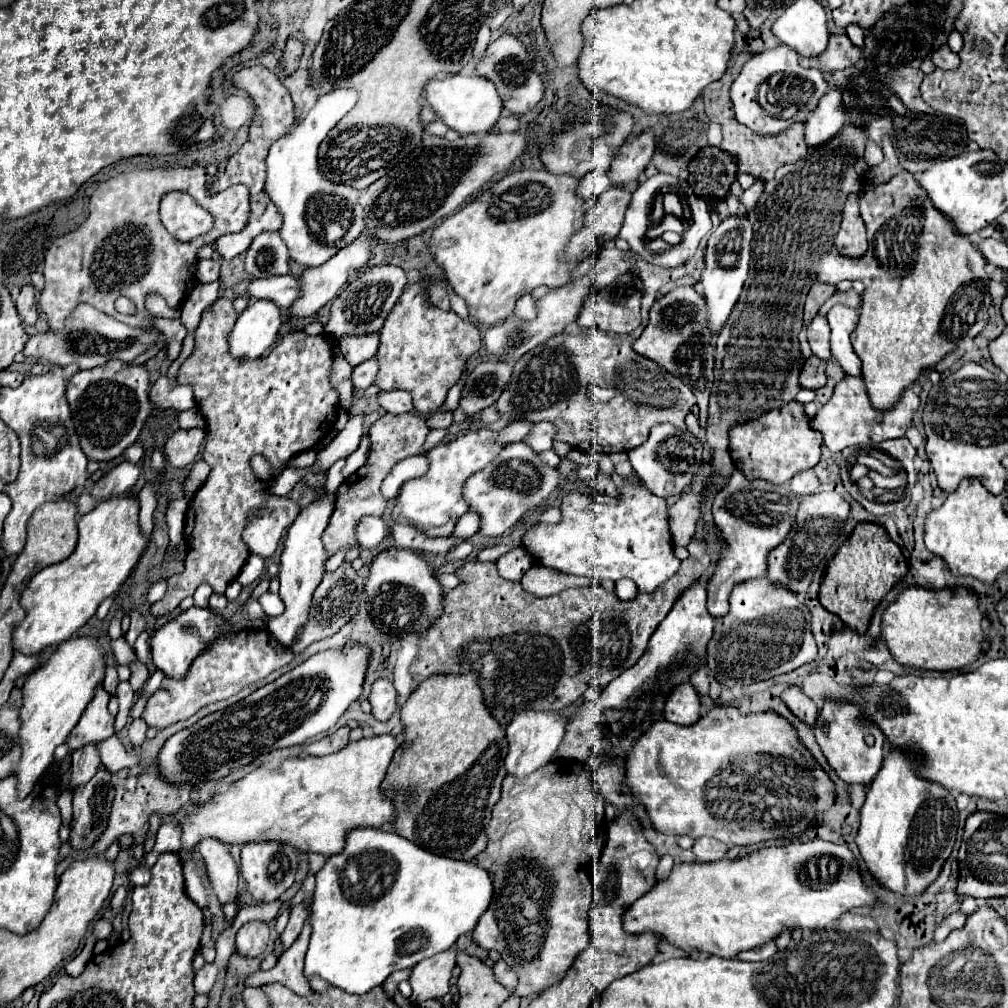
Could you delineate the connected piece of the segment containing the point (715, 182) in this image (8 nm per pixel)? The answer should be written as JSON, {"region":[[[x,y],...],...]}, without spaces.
{"region":[[[693,158],[689,162],[687,182],[693,186],[693,192],[699,198],[725,198],[729,194],[731,184],[735,182],[735,176],[737,176],[735,160],[723,164],[719,160]]]}

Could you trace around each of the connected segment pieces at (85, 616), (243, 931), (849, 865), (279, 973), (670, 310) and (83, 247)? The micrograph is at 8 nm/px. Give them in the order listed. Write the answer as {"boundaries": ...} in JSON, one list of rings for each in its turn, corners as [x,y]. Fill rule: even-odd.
{"boundaries":[[[[117,496],[117,498],[99,502],[95,506],[95,510],[91,510],[89,514],[85,514],[79,520],[79,542],[77,542],[75,552],[69,558],[65,558],[63,562],[57,562],[53,566],[39,570],[37,574],[33,574],[25,592],[21,594],[21,608],[25,610],[27,616],[13,628],[13,650],[27,654],[27,656],[35,656],[35,654],[47,650],[49,646],[57,646],[57,644],[69,640],[97,612],[97,606],[107,596],[119,592],[119,588],[127,582],[133,566],[137,564],[141,552],[147,546],[147,538],[139,530],[137,514],[139,514],[139,504],[135,498]]],[[[247,922],[235,934],[237,952],[243,956],[261,956],[269,942],[269,926],[265,922]]],[[[807,840],[789,842],[785,846],[759,848],[737,860],[677,864],[665,880],[657,882],[647,894],[643,894],[625,910],[623,930],[627,934],[657,934],[687,954],[707,952],[721,958],[737,958],[743,950],[751,950],[769,940],[775,940],[783,930],[825,928],[847,910],[871,904],[875,904],[875,896],[861,882],[857,860],[853,858],[851,850],[825,840]],[[823,858],[827,868],[823,874],[819,874],[819,862]]],[[[307,896],[303,900],[303,904],[307,908],[307,920],[305,920],[305,926],[303,926],[299,938],[295,940],[295,944],[287,952],[283,952],[279,962],[269,972],[259,970],[253,976],[249,976],[245,980],[247,986],[263,986],[269,982],[279,982],[299,996],[307,996],[311,992],[309,982],[303,980],[303,960],[305,960],[305,952],[309,948],[309,938],[311,938],[311,922],[309,922],[311,920],[311,902],[313,902],[313,896]]],[[[681,286],[665,294],[657,300],[649,310],[649,324],[645,326],[643,334],[633,342],[633,350],[653,362],[657,362],[663,370],[671,372],[673,376],[687,378],[687,386],[697,396],[697,404],[701,408],[699,424],[705,428],[708,418],[709,396],[713,384],[713,366],[715,366],[715,346],[713,336],[703,328],[707,322],[707,304],[703,304],[703,296],[693,290],[693,286]]],[[[175,168],[175,170],[133,170],[123,172],[103,184],[91,196],[91,234],[85,244],[80,244],[79,228],[67,236],[55,240],[45,254],[43,276],[45,290],[41,292],[39,304],[49,318],[51,328],[59,328],[69,316],[71,308],[87,302],[111,318],[149,332],[153,316],[145,308],[145,298],[149,294],[159,294],[169,306],[181,306],[185,300],[185,290],[195,278],[197,268],[197,248],[203,244],[213,244],[219,236],[229,232],[239,232],[249,220],[249,190],[243,184],[235,184],[215,196],[209,196],[205,186],[205,168]],[[171,190],[185,190],[197,200],[197,204],[211,213],[213,228],[193,238],[191,242],[175,240],[159,220],[159,202]],[[127,296],[135,302],[137,314],[125,316],[115,310],[115,300]]]]}

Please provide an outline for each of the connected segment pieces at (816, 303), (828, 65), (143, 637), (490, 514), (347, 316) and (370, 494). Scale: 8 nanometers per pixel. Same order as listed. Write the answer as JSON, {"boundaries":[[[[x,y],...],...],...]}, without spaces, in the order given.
{"boundaries":[[[[815,282],[807,294],[807,302],[805,302],[805,310],[803,310],[803,324],[811,324],[811,320],[817,316],[817,308],[835,292],[835,286],[825,286]]],[[[833,34],[829,38],[829,46],[821,56],[801,58],[799,64],[803,68],[817,68],[821,72],[835,72],[853,66],[861,58],[861,50],[851,44],[845,34]]],[[[142,632],[138,636],[134,643],[134,648],[137,658],[148,667],[149,671],[155,670],[149,650],[148,634],[146,632]]],[[[513,442],[513,444],[507,444],[507,448],[503,448],[491,464],[487,464],[487,468],[475,472],[465,482],[465,486],[463,486],[463,498],[469,504],[469,510],[475,512],[475,514],[479,514],[479,518],[481,518],[479,534],[483,534],[483,536],[499,536],[505,530],[509,530],[523,516],[523,512],[527,512],[529,508],[541,506],[557,490],[557,486],[559,486],[559,472],[555,468],[545,466],[537,458],[537,452],[531,450],[527,444]]],[[[381,264],[381,266],[367,268],[355,280],[351,280],[341,290],[341,294],[333,300],[331,316],[329,322],[325,324],[325,334],[339,340],[343,336],[367,336],[379,332],[387,314],[393,310],[395,302],[403,294],[405,286],[407,286],[407,276],[399,266]]],[[[385,414],[379,418],[371,428],[369,428],[369,440],[371,440],[371,452],[365,462],[355,474],[351,474],[339,488],[337,488],[337,498],[335,498],[335,512],[331,516],[329,528],[323,532],[323,544],[329,554],[335,554],[339,550],[347,552],[353,546],[349,546],[349,536],[355,532],[355,526],[363,516],[383,516],[387,502],[383,500],[379,488],[383,478],[391,472],[393,464],[399,460],[405,460],[409,456],[415,456],[421,452],[423,442],[429,434],[429,426],[425,424],[425,418],[417,414]]]]}

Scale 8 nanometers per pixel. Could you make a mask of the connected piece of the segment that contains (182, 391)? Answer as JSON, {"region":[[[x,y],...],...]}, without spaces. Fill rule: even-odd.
{"region":[[[161,376],[153,388],[151,388],[151,396],[149,400],[153,402],[153,410],[155,412],[165,412],[165,410],[189,410],[195,408],[195,400],[193,400],[193,390],[191,386],[171,386],[169,378]]]}

